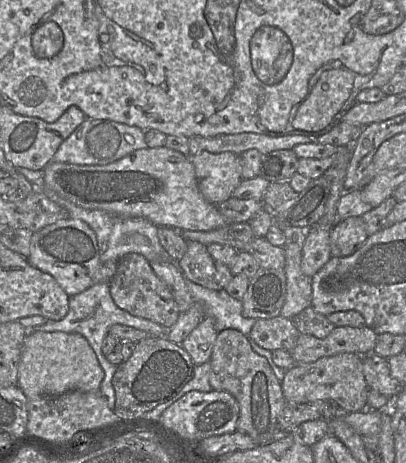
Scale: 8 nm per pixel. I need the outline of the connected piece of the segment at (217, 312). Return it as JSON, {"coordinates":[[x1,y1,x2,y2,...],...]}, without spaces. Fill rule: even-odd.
{"coordinates":[[186,278,185,284,194,302,201,304,206,316,214,319,214,326,218,333,226,329,235,329,249,337,257,319,245,318,242,315,242,301,231,297,225,289,211,290]]}

